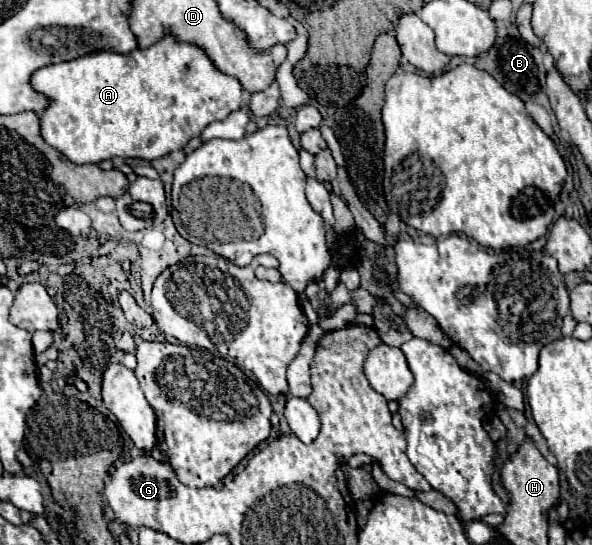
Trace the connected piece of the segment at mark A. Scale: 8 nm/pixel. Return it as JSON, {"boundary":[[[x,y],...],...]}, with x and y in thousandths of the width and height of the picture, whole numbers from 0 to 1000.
{"boundary":[[[289,57],[248,90],[231,86],[221,97],[157,94],[120,112],[76,119],[52,138],[52,160],[83,185],[69,207],[69,251],[127,303],[167,299],[191,288],[269,292],[309,273],[353,226],[380,218],[410,193],[407,152],[373,134],[340,86],[329,79],[302,79]]]}

